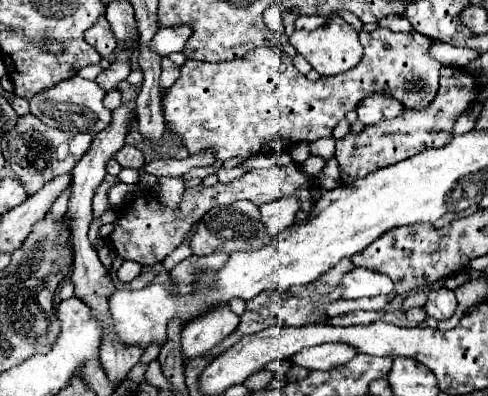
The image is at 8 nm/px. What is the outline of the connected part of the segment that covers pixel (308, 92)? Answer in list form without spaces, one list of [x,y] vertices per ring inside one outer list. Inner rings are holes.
[[[390,29],[360,31],[364,47],[362,61],[336,77],[308,81],[292,65],[290,55],[280,47],[260,47],[244,59],[208,63],[188,59],[178,81],[164,97],[164,117],[170,129],[184,139],[190,153],[214,149],[220,161],[232,157],[260,155],[272,141],[292,147],[300,141],[332,137],[334,127],[362,99],[374,93],[390,93],[404,109],[422,111],[432,103],[440,87],[442,63],[428,55],[432,41],[422,33],[394,33]]]

